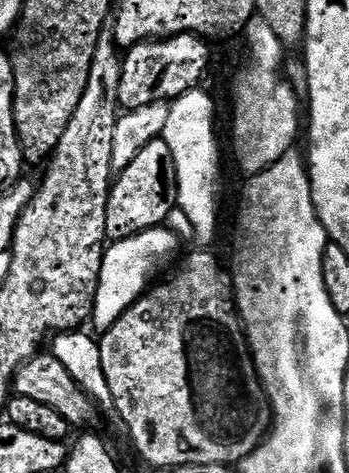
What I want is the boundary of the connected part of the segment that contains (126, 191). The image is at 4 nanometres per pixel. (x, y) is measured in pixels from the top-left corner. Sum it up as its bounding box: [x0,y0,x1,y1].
[105,137,177,240]

